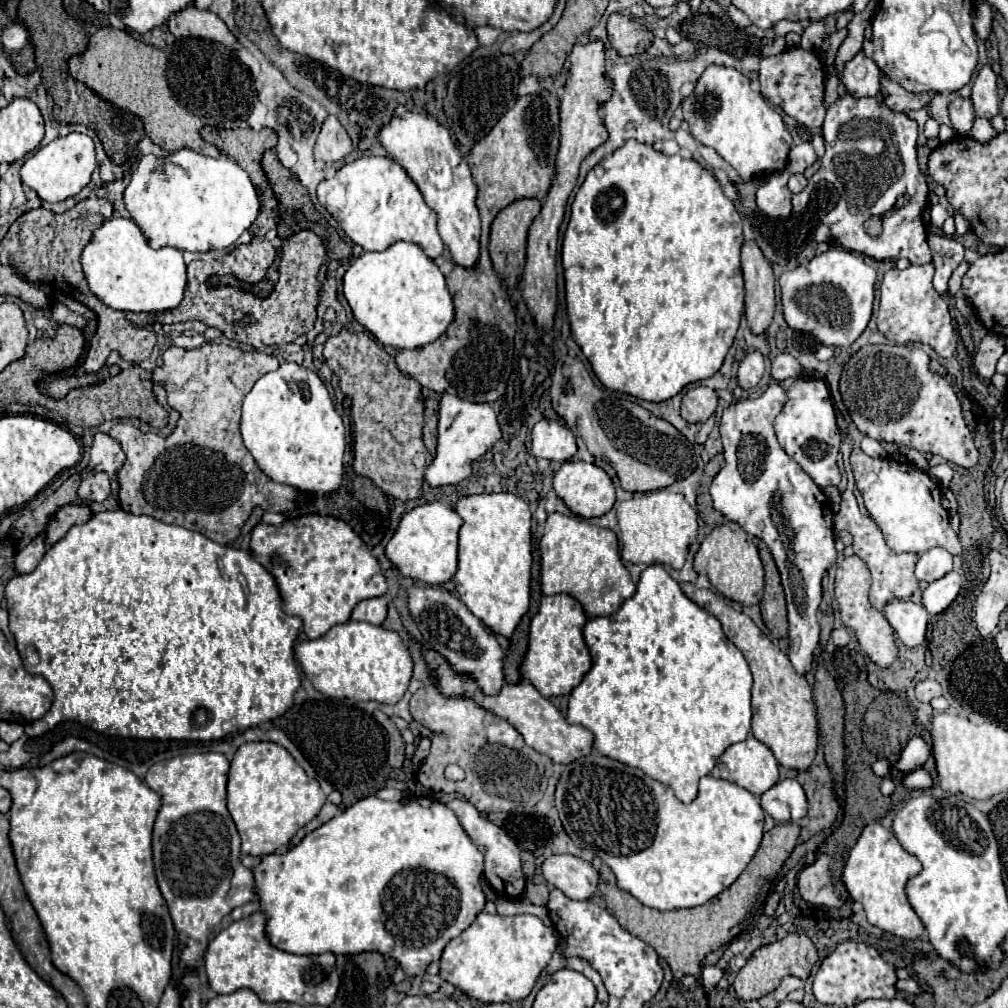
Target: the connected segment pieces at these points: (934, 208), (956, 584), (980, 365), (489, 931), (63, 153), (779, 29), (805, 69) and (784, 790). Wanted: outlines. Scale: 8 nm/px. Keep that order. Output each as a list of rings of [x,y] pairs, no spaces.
[[[940,204],[931,205],[928,211],[931,223],[934,224],[934,226],[938,226],[938,228],[940,228],[940,226],[944,224],[944,220],[948,218],[948,212],[946,212],[944,206],[940,206]]]
[[[948,572],[944,578],[926,586],[922,596],[924,608],[930,612],[930,616],[936,616],[956,600],[960,590],[962,590],[962,576],[958,572]]]
[[[992,332],[986,334],[973,358],[973,368],[978,376],[990,380],[996,374],[996,362],[1002,354],[1004,354],[1004,346],[1000,338]]]
[[[478,914],[474,924],[458,938],[450,940],[440,958],[440,976],[480,1002],[518,1002],[524,1000],[536,984],[540,972],[548,966],[558,948],[558,934],[538,916],[492,916]]]
[[[72,132],[68,136],[52,140],[48,146],[42,146],[34,156],[30,156],[20,168],[22,184],[38,192],[44,202],[62,202],[70,196],[76,196],[88,182],[96,168],[94,142],[88,134]]]
[[[782,20],[774,26],[774,32],[776,36],[786,36],[788,32],[796,32],[796,34],[802,34],[804,28],[798,24],[798,22],[788,22],[788,20]]]
[[[792,48],[788,52],[778,54],[778,56],[762,58],[760,84],[762,84],[762,94],[768,96],[768,100],[774,106],[780,106],[788,116],[796,118],[800,124],[804,124],[808,128],[822,126],[824,114],[826,114],[826,108],[822,104],[824,68],[822,68],[818,54],[806,52],[802,48]]]
[[[782,780],[760,796],[760,804],[766,814],[778,822],[796,822],[806,816],[808,802],[798,780]]]

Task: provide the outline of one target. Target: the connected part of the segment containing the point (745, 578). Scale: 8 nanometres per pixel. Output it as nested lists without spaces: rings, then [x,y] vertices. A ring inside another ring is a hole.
[[[724,522],[716,526],[700,544],[700,550],[694,556],[694,570],[708,576],[710,584],[730,600],[736,600],[744,606],[754,606],[762,600],[764,590],[764,570],[758,556],[758,548],[752,538],[736,522]]]

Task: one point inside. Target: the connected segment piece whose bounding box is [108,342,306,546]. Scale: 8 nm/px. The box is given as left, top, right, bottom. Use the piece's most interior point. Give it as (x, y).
(201, 477)

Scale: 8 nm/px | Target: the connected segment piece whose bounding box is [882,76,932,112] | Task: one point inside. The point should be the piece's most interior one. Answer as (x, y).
(900, 100)

